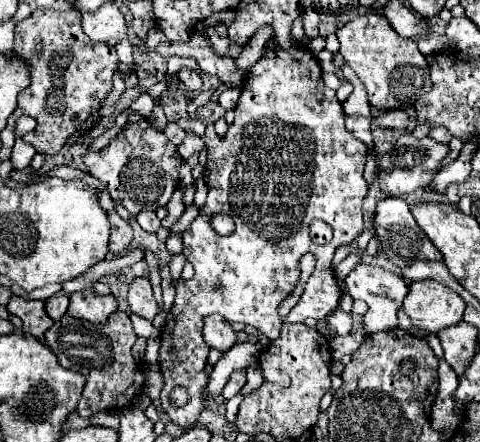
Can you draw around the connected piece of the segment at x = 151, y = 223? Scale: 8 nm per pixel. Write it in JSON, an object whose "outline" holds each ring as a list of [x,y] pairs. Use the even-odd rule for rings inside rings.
{"outline":[[[143,210],[143,212],[139,212],[139,214],[137,214],[137,222],[139,222],[141,228],[147,230],[147,232],[155,232],[155,230],[159,228],[159,218],[157,218],[157,214],[155,214],[153,210]]]}

